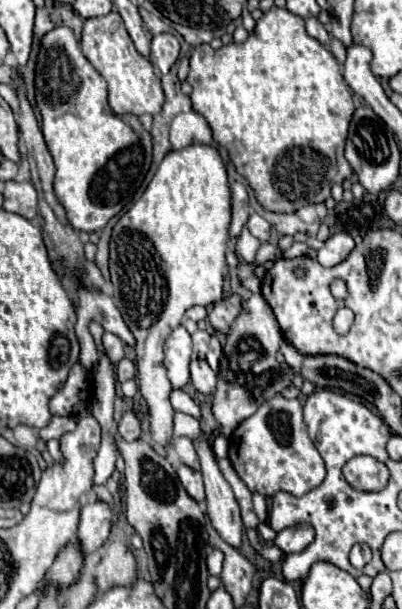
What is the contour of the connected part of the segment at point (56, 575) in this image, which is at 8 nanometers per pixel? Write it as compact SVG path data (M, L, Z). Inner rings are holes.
M68 543L62 551L60 551L60 555L58 555L58 559L54 561L54 565L50 567L50 571L48 571L48 581L52 581L54 585L58 585L58 583L62 583L62 585L70 585L74 579L76 579L76 575L80 573L80 569L82 569L82 553L80 553L80 549L78 549L78 545L76 543Z

